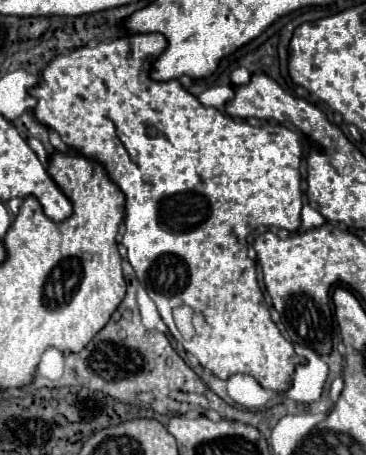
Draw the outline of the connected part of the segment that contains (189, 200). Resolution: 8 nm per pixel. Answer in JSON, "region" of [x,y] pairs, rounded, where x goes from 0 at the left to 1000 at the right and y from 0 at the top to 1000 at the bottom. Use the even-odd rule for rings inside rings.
{"region":[[[372,73],[372,77],[339,77],[298,90],[249,90],[243,99],[219,103],[219,108],[197,108],[191,116],[158,121],[148,125],[126,152],[115,156],[109,182],[104,191],[82,196],[82,209],[98,213],[104,231],[93,235],[93,253],[98,262],[126,275],[131,284],[148,284],[169,310],[208,336],[246,345],[257,354],[268,354],[290,376],[295,389],[322,407],[322,415],[339,424],[344,442],[339,442],[339,495],[344,495],[344,512],[333,516],[333,538],[350,547],[350,574],[366,587],[366,600],[383,618],[383,626],[399,635],[399,644],[410,648],[410,657],[426,666],[426,679],[437,688],[437,697],[448,701],[448,710],[459,714],[464,732],[503,758],[508,776],[541,785],[546,802],[557,811],[568,811],[574,820],[585,820],[601,833],[623,833],[645,820],[667,820],[667,824],[689,824],[721,855],[749,859],[749,864],[776,864],[792,855],[792,833],[803,820],[803,763],[792,749],[776,745],[776,736],[760,727],[754,710],[738,701],[738,684],[727,675],[721,653],[694,591],[694,574],[678,569],[672,560],[672,521],[705,499],[705,495],[732,495],[732,499],[765,499],[765,503],[787,503],[787,508],[809,508],[820,503],[820,459],[825,459],[825,424],[820,424],[820,341],[825,341],[825,319],[820,319],[820,301],[814,292],[781,284],[776,275],[760,270],[721,270],[710,279],[694,279],[672,266],[639,266],[628,253],[617,257],[612,248],[601,248],[585,235],[557,235],[530,209],[519,209],[492,178],[415,178],[404,169],[404,152],[415,147],[415,138],[426,134],[426,125],[454,108],[454,81],[437,73]],[[475,670],[514,670],[525,679],[525,719],[530,719],[530,741],[519,749],[503,749],[486,732],[486,723],[475,719],[470,705],[470,675]]]}

